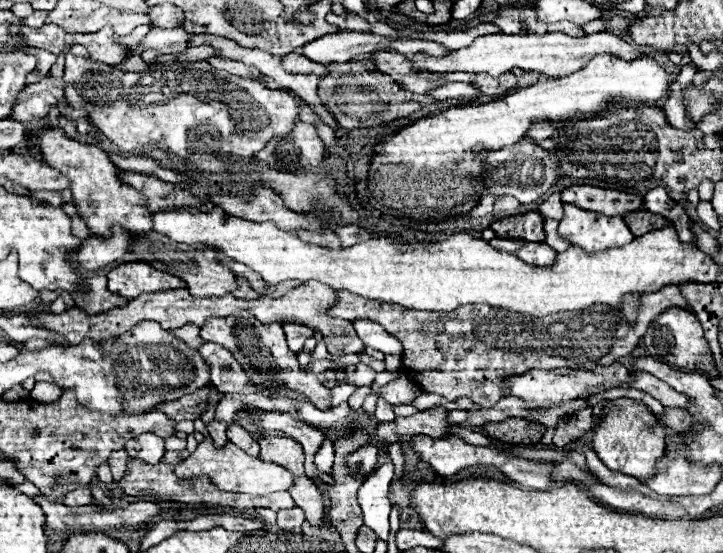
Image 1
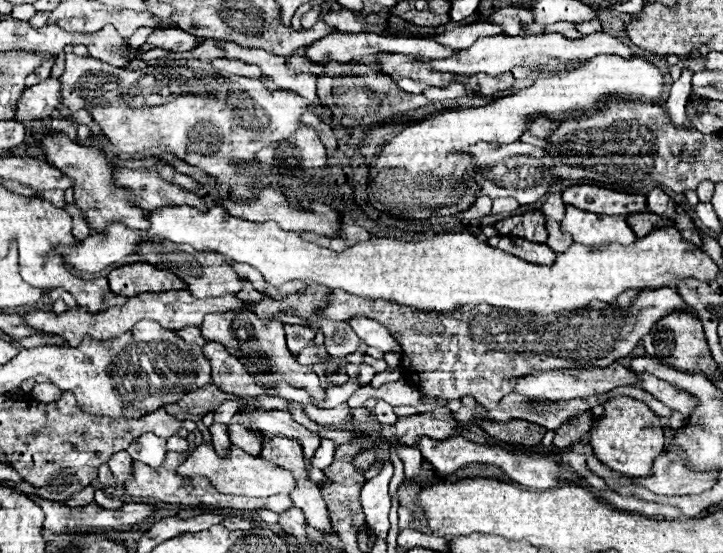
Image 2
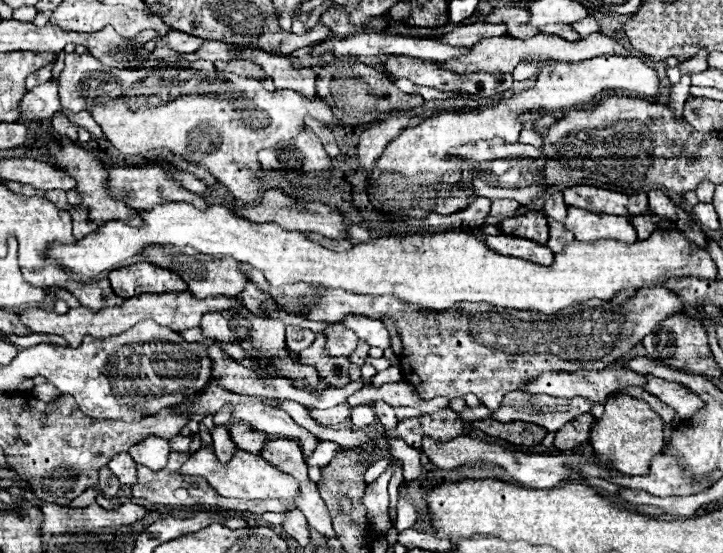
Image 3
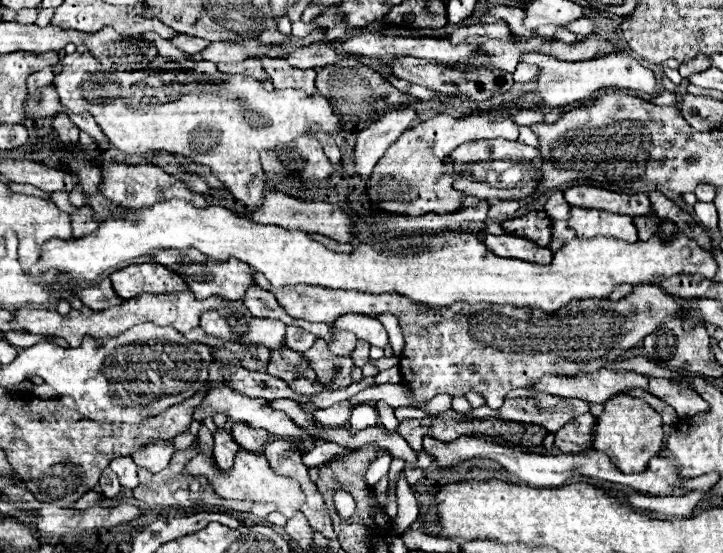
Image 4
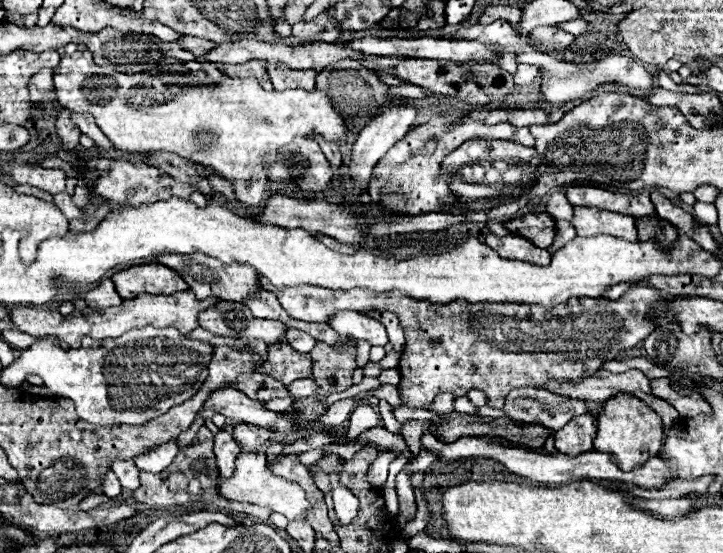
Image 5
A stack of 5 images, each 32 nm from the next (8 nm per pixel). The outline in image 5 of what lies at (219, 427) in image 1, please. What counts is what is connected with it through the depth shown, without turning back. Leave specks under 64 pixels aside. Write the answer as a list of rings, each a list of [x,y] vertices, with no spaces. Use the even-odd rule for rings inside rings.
[[[220,430],[218,434],[214,434],[214,454],[216,454],[216,462],[218,462],[222,480],[228,480],[234,474],[234,468],[236,468],[234,460],[240,454],[240,446],[232,438],[230,432]]]

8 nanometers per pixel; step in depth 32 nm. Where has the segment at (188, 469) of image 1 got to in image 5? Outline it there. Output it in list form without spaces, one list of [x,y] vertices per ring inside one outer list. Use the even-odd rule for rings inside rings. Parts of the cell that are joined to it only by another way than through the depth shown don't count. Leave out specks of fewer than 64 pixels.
[[[240,454],[236,458],[236,472],[230,480],[226,482],[218,482],[218,490],[224,498],[228,500],[236,500],[236,502],[250,502],[256,506],[264,506],[264,508],[272,508],[272,512],[280,512],[284,514],[288,520],[308,520],[308,510],[312,510],[312,504],[306,500],[304,490],[294,484],[288,482],[280,476],[274,476],[272,472],[266,470],[266,456],[264,454]]]

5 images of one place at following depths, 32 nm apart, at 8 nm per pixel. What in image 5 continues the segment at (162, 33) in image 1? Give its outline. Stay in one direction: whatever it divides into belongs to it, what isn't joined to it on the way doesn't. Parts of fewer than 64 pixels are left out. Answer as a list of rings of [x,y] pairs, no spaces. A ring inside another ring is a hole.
[[[182,36],[178,40],[178,44],[182,48],[186,48],[188,52],[196,54],[196,56],[204,56],[204,54],[208,54],[208,50],[212,50],[212,46],[216,46],[216,44],[208,42],[208,40],[204,40],[204,38],[192,38],[192,36]]]

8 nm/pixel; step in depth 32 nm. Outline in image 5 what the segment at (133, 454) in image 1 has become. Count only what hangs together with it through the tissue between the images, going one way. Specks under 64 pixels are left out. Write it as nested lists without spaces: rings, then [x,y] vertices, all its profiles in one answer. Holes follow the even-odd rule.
[[[172,440],[172,442],[166,442],[162,446],[158,446],[156,450],[148,452],[148,454],[142,454],[138,456],[134,462],[136,466],[142,470],[142,472],[150,472],[150,474],[160,474],[162,470],[166,470],[172,462],[172,458],[180,452],[180,446],[178,446],[178,440]]]

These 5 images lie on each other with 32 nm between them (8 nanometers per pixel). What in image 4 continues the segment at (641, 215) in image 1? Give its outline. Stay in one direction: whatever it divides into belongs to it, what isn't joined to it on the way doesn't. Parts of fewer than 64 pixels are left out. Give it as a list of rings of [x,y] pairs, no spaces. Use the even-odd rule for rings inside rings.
[[[648,216],[648,218],[634,218],[634,226],[638,228],[638,238],[646,240],[650,236],[654,236],[658,232],[658,218],[656,216]]]

